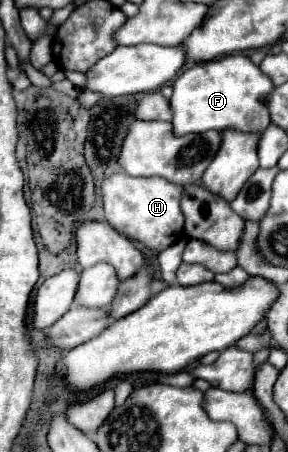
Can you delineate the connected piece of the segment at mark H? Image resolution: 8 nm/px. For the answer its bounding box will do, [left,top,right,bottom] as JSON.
[102,172,184,252]

